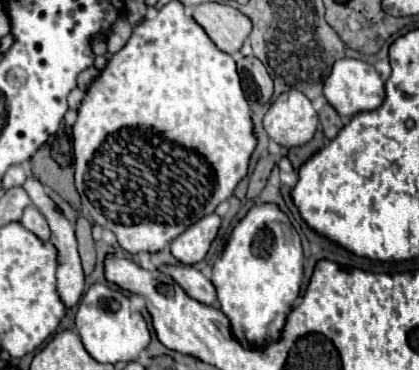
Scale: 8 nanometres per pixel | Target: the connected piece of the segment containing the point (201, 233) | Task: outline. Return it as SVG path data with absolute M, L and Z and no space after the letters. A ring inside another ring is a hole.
M208 214L196 224L188 226L174 242L172 242L172 256L182 262L182 264L196 264L200 262L212 240L216 238L216 232L220 228L220 216L218 214Z

